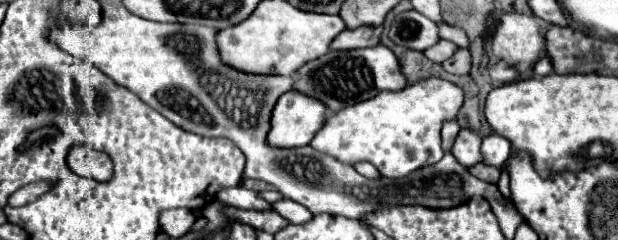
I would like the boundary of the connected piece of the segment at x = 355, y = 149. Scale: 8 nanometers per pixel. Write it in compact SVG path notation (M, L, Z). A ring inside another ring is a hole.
M428 78L400 92L382 92L372 100L332 114L316 132L310 146L342 164L370 162L382 176L402 178L444 156L440 128L444 120L456 120L462 102L464 94L456 84L442 78Z

